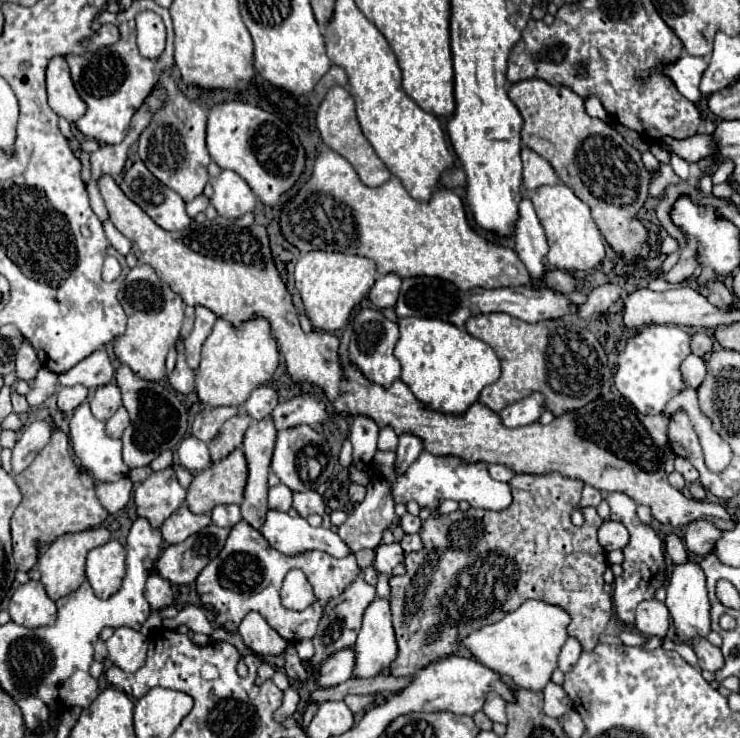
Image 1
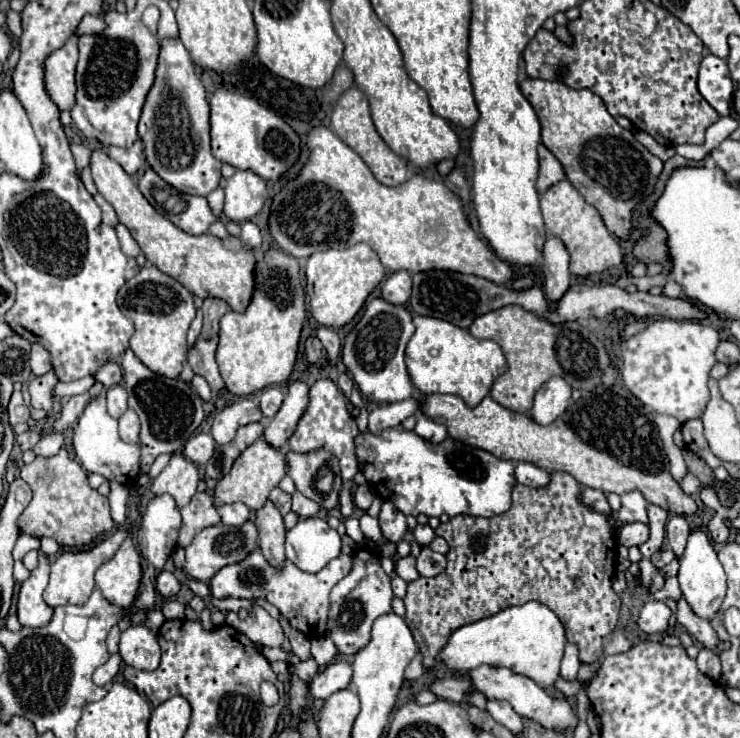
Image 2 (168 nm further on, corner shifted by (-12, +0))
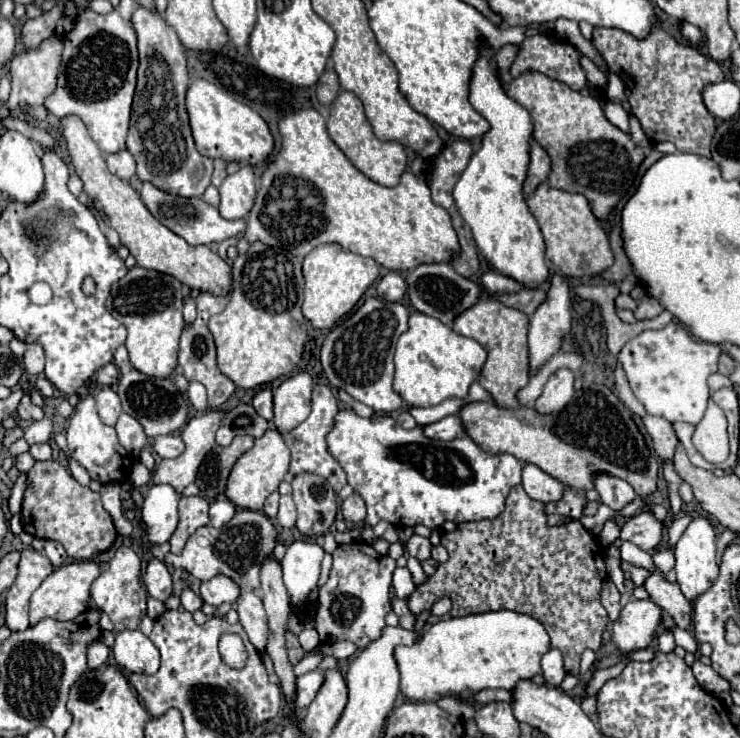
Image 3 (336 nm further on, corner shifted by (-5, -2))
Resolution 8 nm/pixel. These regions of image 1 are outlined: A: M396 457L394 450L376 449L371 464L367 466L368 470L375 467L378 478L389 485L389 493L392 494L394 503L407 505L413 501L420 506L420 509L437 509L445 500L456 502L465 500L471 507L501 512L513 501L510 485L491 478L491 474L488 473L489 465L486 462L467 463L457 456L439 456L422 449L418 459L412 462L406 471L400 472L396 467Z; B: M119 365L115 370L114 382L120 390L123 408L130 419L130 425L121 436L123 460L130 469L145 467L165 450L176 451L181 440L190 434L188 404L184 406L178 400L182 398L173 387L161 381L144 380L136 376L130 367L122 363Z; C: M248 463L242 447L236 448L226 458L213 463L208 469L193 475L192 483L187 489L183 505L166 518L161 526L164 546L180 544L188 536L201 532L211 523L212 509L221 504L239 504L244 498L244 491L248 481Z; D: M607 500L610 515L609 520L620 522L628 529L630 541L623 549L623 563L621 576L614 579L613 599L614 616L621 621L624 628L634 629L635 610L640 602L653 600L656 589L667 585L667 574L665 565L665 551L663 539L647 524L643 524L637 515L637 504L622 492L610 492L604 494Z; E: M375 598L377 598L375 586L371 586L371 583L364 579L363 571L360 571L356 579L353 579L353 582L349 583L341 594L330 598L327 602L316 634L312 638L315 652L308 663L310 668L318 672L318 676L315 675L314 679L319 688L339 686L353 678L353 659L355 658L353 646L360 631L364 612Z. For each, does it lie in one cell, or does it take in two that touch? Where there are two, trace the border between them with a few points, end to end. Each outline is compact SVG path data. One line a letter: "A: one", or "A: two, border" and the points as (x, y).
A: one
B: one
C: two, border (183, 505), (185, 504), (195, 513), (207, 512), (209, 514)
D: one
E: two, border (352, 648), (344, 647), (331, 653), (314, 668)

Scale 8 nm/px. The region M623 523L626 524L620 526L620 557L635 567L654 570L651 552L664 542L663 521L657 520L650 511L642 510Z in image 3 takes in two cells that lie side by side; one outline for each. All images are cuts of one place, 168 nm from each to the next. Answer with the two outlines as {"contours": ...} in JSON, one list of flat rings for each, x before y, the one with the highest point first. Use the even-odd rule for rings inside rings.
{"contours":[[[639,511,625,520,620,526,621,541,634,542,646,552,654,551,655,547,664,542,663,521,657,520,650,511]],[[622,541,618,551,622,560,629,562,633,566,644,568,645,570,654,570,651,553,642,550,634,542]]]}

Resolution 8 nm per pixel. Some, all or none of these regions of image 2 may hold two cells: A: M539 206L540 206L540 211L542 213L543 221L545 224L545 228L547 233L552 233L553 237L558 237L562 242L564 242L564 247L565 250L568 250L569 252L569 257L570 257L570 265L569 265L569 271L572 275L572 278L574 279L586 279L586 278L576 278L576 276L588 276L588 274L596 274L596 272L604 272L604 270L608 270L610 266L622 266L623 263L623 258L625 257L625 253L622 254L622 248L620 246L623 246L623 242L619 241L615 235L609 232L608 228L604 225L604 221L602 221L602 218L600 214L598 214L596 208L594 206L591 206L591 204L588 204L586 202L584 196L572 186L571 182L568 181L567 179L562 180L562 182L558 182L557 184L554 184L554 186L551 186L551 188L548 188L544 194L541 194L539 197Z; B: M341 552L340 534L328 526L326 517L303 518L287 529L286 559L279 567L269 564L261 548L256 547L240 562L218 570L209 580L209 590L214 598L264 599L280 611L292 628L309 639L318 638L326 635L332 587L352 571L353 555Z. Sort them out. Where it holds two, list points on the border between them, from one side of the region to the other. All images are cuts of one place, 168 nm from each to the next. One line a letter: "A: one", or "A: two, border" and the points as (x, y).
A: one
B: two, border (341, 553), (314, 572), (305, 571), (286, 558)

